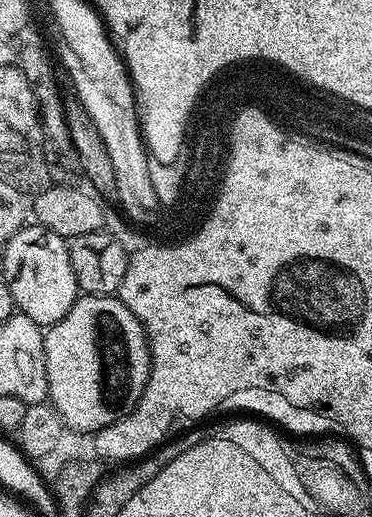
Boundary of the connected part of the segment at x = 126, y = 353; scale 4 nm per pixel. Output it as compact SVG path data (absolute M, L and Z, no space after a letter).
M82 294L75 305L71 305L67 317L45 331L48 402L71 430L84 433L102 431L135 409L149 380L150 362L149 340L135 313L114 296Z

